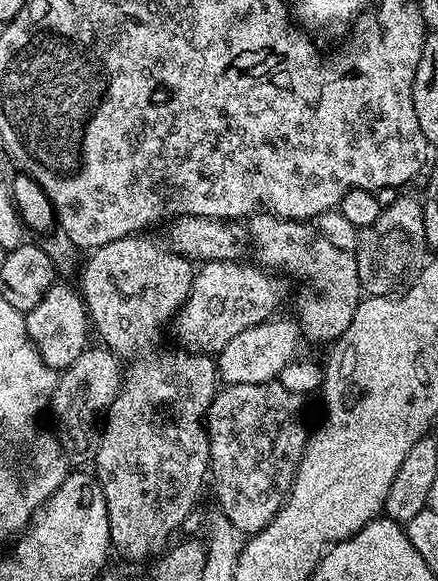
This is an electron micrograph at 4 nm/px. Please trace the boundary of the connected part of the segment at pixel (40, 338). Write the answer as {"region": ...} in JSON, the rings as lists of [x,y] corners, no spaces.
{"region":[[[54,282],[39,298],[39,306],[35,306],[30,312],[24,313],[27,334],[31,342],[39,350],[43,362],[47,366],[58,370],[67,369],[76,359],[80,358],[90,343],[91,325],[85,310],[85,301],[81,299],[81,293],[76,287],[68,288],[62,282]]]}

